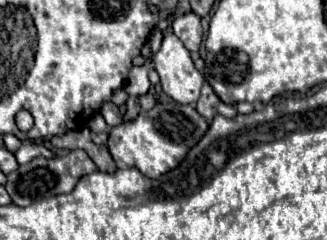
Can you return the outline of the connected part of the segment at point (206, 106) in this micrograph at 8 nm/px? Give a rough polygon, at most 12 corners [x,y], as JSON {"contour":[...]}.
{"contour":[[210,84],[202,86],[198,110],[208,122],[216,114],[234,118],[234,106],[214,94]]}

